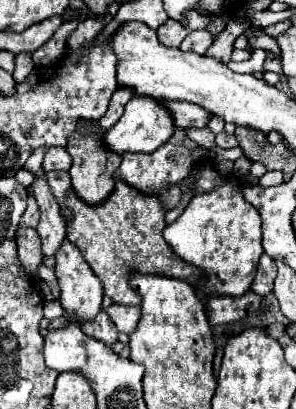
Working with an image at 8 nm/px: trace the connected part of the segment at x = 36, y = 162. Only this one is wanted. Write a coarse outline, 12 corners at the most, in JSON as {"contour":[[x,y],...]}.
{"contour":[[38,147],[24,167],[40,173],[46,147]]}

